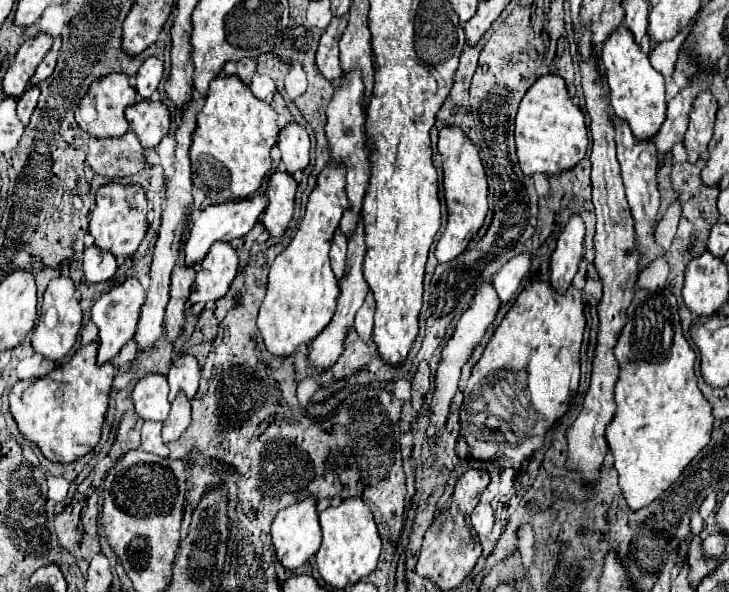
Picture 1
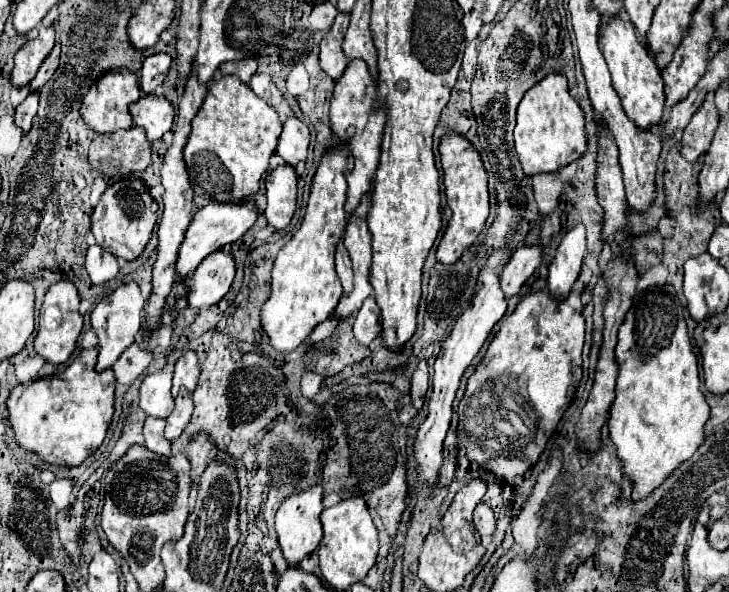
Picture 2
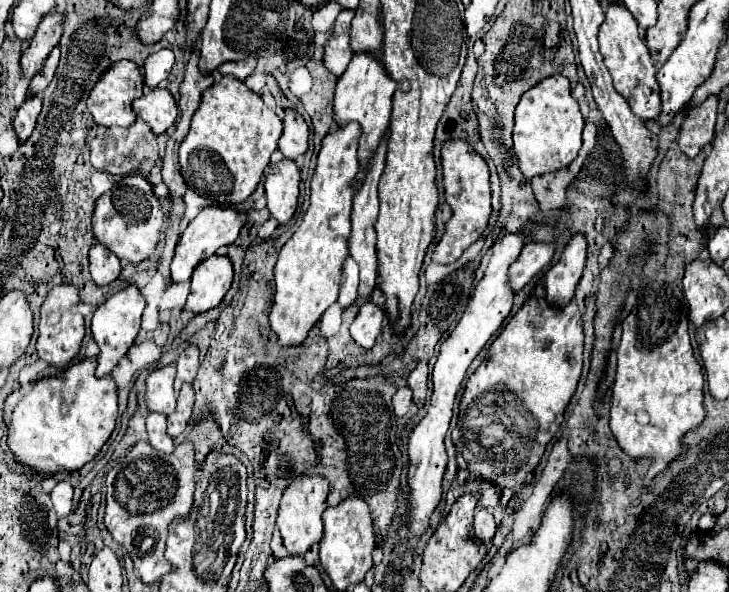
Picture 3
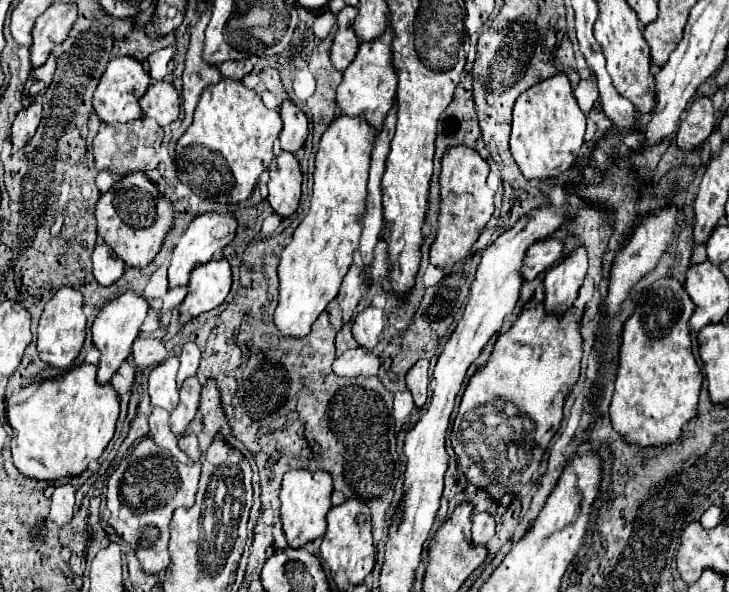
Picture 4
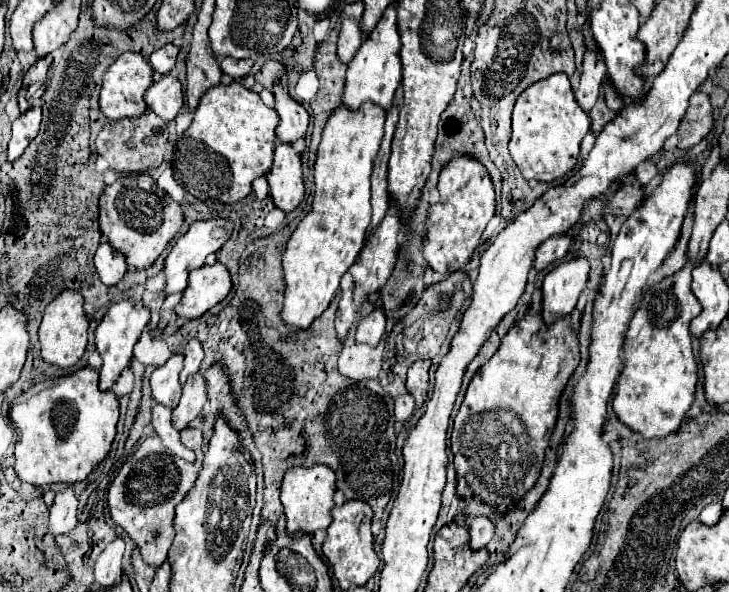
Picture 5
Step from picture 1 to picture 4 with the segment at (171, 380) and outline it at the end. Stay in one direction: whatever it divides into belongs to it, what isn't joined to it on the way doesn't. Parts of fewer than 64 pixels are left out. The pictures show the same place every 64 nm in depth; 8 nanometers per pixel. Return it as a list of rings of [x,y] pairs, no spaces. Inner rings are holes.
[[[188,342],[182,346],[180,354],[180,370],[178,370],[178,386],[188,378],[194,376],[200,364],[200,348],[194,342]]]

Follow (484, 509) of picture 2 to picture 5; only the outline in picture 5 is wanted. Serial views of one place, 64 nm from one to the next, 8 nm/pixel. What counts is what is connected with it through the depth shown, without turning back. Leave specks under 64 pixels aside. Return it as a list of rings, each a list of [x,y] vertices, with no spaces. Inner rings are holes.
[[[480,516],[470,522],[470,548],[472,550],[484,548],[492,540],[492,536],[494,536],[494,524],[490,522],[490,518]]]

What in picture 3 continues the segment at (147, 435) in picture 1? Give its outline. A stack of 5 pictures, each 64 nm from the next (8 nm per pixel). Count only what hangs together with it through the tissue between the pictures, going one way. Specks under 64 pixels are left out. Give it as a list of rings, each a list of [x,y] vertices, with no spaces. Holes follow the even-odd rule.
[[[152,412],[146,418],[148,428],[148,440],[150,444],[160,452],[172,452],[174,450],[174,438],[166,432],[166,418],[160,412]]]

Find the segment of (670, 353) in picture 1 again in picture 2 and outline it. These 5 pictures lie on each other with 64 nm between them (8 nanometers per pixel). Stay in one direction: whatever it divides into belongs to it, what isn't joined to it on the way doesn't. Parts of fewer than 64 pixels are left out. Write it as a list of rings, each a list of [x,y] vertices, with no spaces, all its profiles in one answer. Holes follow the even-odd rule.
[[[652,286],[634,296],[632,308],[628,310],[618,332],[616,362],[616,398],[610,408],[608,430],[610,440],[616,446],[616,454],[624,462],[624,472],[634,482],[632,500],[642,500],[654,488],[658,488],[674,468],[678,468],[696,452],[696,448],[704,442],[704,424],[710,416],[710,408],[700,390],[698,358],[688,338],[684,306],[676,296],[674,286]]]

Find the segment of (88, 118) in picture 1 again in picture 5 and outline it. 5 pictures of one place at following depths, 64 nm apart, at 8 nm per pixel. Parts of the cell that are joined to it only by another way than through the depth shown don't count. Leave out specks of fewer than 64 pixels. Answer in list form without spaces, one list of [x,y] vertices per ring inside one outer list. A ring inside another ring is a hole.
[[[124,52],[104,74],[102,92],[100,92],[100,110],[108,120],[120,120],[126,116],[140,116],[146,110],[144,104],[144,92],[154,82],[152,66],[142,58],[136,56],[136,52]]]

